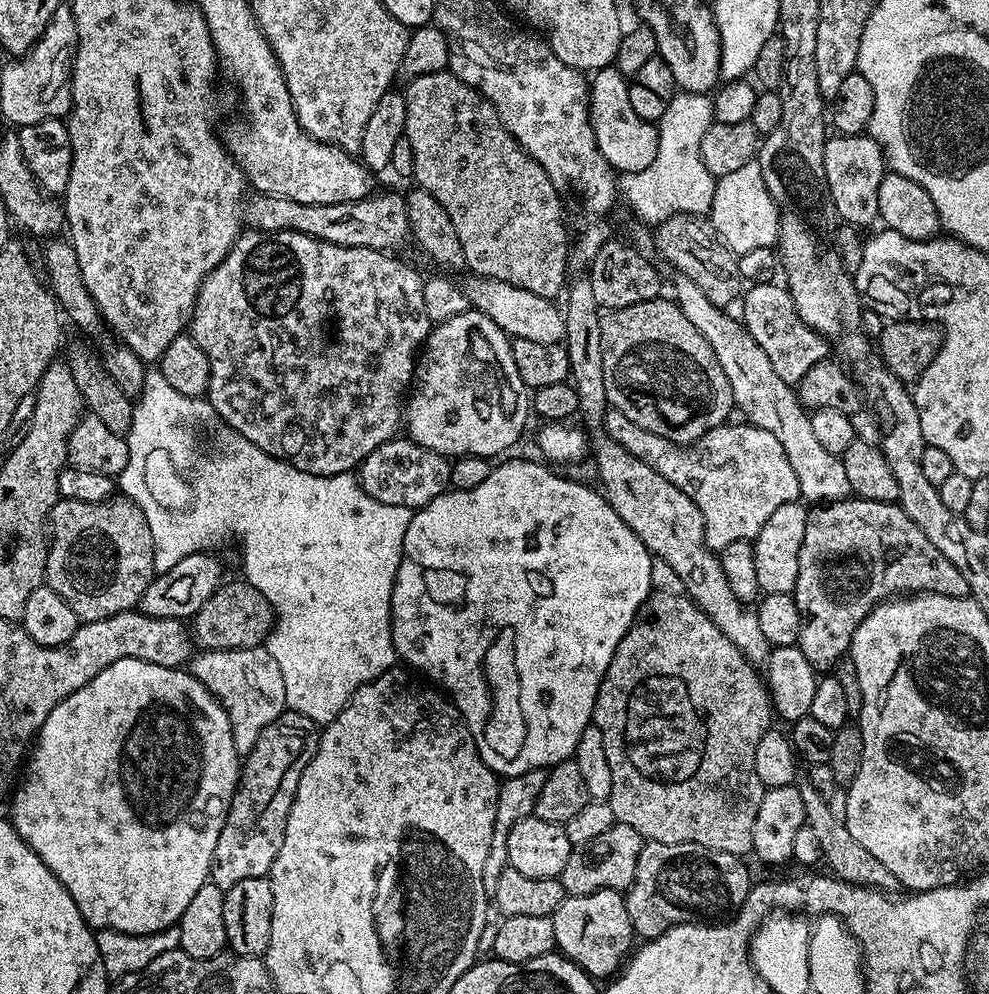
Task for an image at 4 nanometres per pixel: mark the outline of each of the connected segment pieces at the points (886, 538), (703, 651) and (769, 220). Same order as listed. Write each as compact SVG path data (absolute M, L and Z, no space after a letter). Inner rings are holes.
M845 498L820 502L808 508L806 534L798 554L798 582L794 595L802 617L796 644L802 654L806 654L813 668L828 670L843 659L851 649L860 623L877 604L897 594L967 596L969 590L966 578L962 578L950 558L946 558L946 554L942 554L942 550L938 550L930 538L926 538L926 534L903 512L899 503Z
M653 591L645 600L643 608L635 622L626 630L622 642L618 642L618 650L614 650L614 658L610 658L610 666L600 683L600 689L594 702L592 723L602 730L602 743L606 745L606 759L610 761L610 775L614 777L612 793L606 803L614 810L617 822L638 830L645 841L653 840L663 844L697 844L710 850L722 850L726 854L742 856L752 851L752 831L754 818L758 814L758 805L766 791L764 783L758 778L758 770L754 770L754 750L758 750L758 742L762 742L762 734L773 727L774 709L768 695L765 681L757 669L744 655L714 626L714 622L687 595L662 594Z
M759 161L717 177L708 217L724 244L737 257L747 251L772 248L779 241L779 208L766 190Z

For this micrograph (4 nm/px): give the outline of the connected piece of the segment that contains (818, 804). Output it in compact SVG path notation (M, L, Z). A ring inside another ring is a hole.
M806 776L797 779L797 788L802 795L802 804L806 811L805 825L808 825L817 835L820 847L822 847L823 861L827 868L837 879L847 884L862 885L864 887L876 888L881 892L893 893L901 889L898 880L891 874L874 854L867 852L853 837L850 830L846 829L843 820L834 817L830 811L827 797L822 796L815 790L814 784Z

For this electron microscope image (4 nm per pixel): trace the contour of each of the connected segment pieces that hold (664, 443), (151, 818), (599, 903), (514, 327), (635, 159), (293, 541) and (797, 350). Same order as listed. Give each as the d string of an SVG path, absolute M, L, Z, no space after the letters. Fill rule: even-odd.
M609 410L604 413L603 431L613 436L634 458L642 458L646 466L650 466L662 478L674 482L682 494L686 494L698 506L704 516L704 537L709 548L719 554L730 542L756 539L762 526L766 526L766 518L778 510L783 504L794 504L801 499L798 474L794 474L794 466L790 466L790 458L786 458L786 450L782 450L782 442L770 434L770 430L755 428L747 422L732 424L725 422L710 430L702 439L694 444L675 444L658 434L650 434L650 430L642 430L642 426L634 426L626 414Z
M122 658L106 666L106 670L90 678L90 682L82 686L82 690L58 701L54 710L50 710L27 757L22 779L11 793L10 823L28 843L30 850L34 850L38 858L42 858L54 878L58 878L58 882L66 886L70 898L74 898L74 906L78 906L89 928L109 928L135 936L154 934L179 925L186 906L190 906L190 898L194 898L194 894L198 894L200 887L209 879L214 846L218 846L218 834L222 834L222 826L232 805L236 785L240 782L241 767L242 760L234 750L232 725L228 723L226 710L212 697L210 690L202 686L202 682L192 677L191 671L158 666L138 658Z
M615 888L581 896L565 895L558 910L551 915L556 948L593 978L615 977L633 951L634 933L624 898L625 893Z
M475 274L469 277L469 280L463 281L462 284L469 305L484 316L489 316L509 338L512 340L527 338L530 342L547 344L559 344L563 341L564 313L556 300L547 300L538 294L530 294L530 290L510 286L510 282Z
M614 66L597 68L590 80L590 91L588 94L588 117L592 120L592 129L598 150L602 158L613 170L620 174L646 170L650 162L654 162L654 154L658 146L658 128L653 121L638 118L638 113L634 111L634 106L630 106L630 94L626 87L626 77Z
M148 370L144 373L144 385L132 405L132 421L126 439L128 461L120 471L118 488L119 491L120 488L124 491L121 493L127 499L133 500L140 507L146 518L146 526L150 526L150 538L154 538L154 566L157 573L170 570L170 566L178 566L178 562L182 562L184 556L212 550L215 544L236 536L237 542L240 543L240 556L244 559L243 579L247 580L250 586L254 586L254 590L258 590L258 594L262 594L266 602L270 602L272 611L276 614L276 623L272 625L272 631L268 633L266 647L270 658L278 662L278 670L282 670L282 682L286 682L286 702L291 711L306 714L306 718L313 720L317 726L329 724L334 718L338 718L340 711L348 705L348 700L362 684L378 678L383 672L393 667L392 591L400 561L405 559L404 539L412 521L413 509L406 506L386 506L386 502L378 502L370 498L370 494L362 490L359 479L352 472L333 476L315 476L298 470L293 464L266 454L233 428L222 426L220 417L207 399L178 394L178 390L174 390L174 386L166 382L166 378L159 370ZM199 428L212 432L212 440L216 443L213 448L200 444L200 436L196 433Z
M776 283L753 284L743 293L742 323L750 338L754 338L754 342L762 346L766 358L770 358L770 366L774 366L778 378L795 386L799 384L802 374L810 370L810 366L829 359L830 345L822 334L818 334L813 328L806 326L806 322L802 322L787 287L783 283Z

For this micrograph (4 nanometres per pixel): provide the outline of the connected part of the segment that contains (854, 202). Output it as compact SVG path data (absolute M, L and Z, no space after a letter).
M832 134L825 139L822 166L826 166L826 182L828 193L837 217L845 224L865 226L876 224L878 210L878 186L882 186L882 178L886 171L884 151L880 143L867 134L858 136L842 136Z

